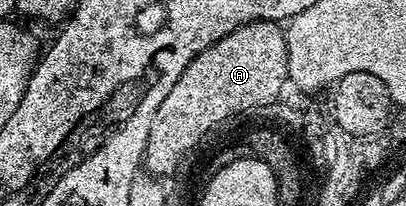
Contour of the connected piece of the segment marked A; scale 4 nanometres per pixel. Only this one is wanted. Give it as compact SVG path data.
M251 22L199 53L181 73L177 84L173 85L153 115L145 153L149 156L150 170L159 178L166 178L173 173L183 153L215 121L237 111L241 105L259 105L259 93L261 97L275 97L283 75L281 51L283 43L275 27Z

